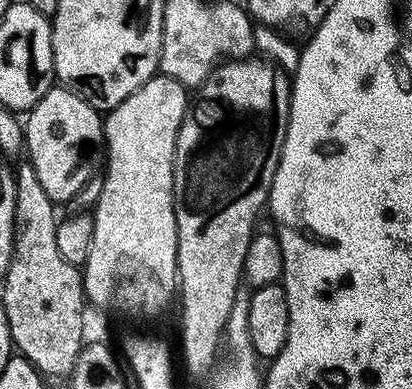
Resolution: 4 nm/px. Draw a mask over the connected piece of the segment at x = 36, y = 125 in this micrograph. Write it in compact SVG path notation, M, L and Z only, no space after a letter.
M54 86L23 120L24 151L33 164L43 190L54 202L69 200L89 180L93 172L93 148L103 144L103 116L71 89Z

